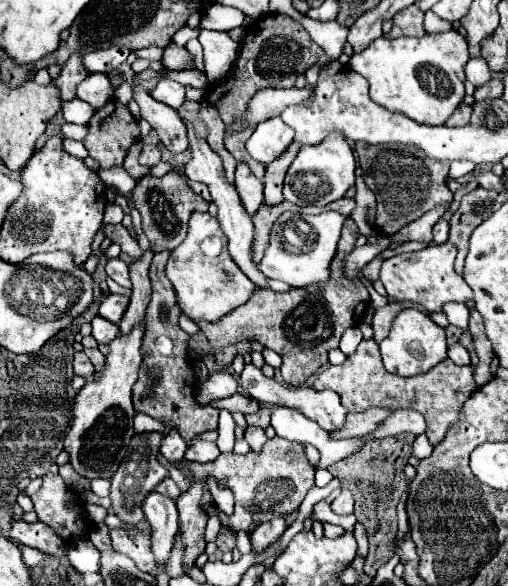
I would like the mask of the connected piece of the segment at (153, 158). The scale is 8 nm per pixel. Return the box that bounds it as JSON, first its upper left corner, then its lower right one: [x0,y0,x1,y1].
[139,144,161,166]

